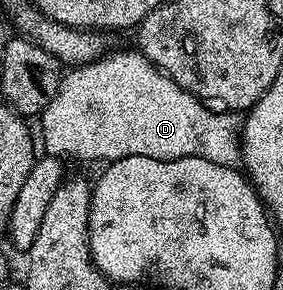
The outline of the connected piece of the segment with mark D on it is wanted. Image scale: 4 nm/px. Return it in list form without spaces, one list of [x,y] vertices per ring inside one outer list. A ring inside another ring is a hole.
[[[132,50],[133,52],[113,52],[110,54],[102,54],[102,56],[91,61],[89,64],[78,64],[70,67],[68,71],[62,75],[59,90],[51,98],[51,102],[47,102],[47,106],[42,110],[39,117],[41,123],[41,136],[39,132],[39,140],[45,143],[45,152],[50,156],[58,158],[66,158],[65,156],[78,156],[81,160],[101,160],[100,162],[112,162],[122,160],[123,158],[131,158],[132,156],[142,156],[143,158],[159,158],[160,160],[174,160],[175,158],[207,158],[211,162],[215,162],[219,166],[227,166],[228,168],[237,168],[241,164],[241,126],[243,123],[240,115],[231,112],[213,112],[210,108],[205,107],[200,100],[196,100],[191,93],[183,90],[177,83],[169,77],[166,72],[156,68],[151,61],[146,58],[141,51]]]

